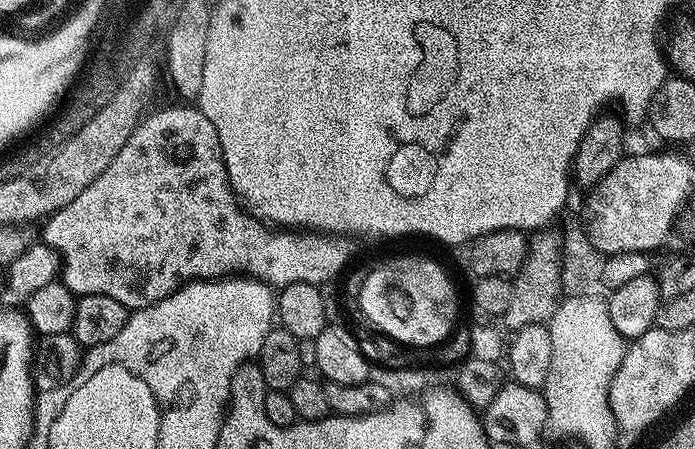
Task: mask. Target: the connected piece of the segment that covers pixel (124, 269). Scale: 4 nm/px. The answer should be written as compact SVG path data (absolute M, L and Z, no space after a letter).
M184 107L188 108L160 108L157 112L149 111L134 132L130 134L130 138L126 139L126 144L115 156L114 162L110 162L110 166L106 166L106 170L102 170L102 174L98 174L98 178L94 178L94 182L90 182L90 186L86 186L86 190L82 190L82 194L74 198L74 202L66 202L62 210L53 212L43 221L42 240L60 256L59 275L62 277L62 283L77 297L86 294L106 294L106 298L115 298L116 301L122 302L122 306L135 310L157 304L159 300L169 296L177 288L187 284L189 280L215 280L222 276L247 273L269 286L282 289L287 284L294 282L324 286L327 280L334 279L340 271L343 273L349 267L348 255L352 252L353 241L343 234L325 234L319 230L277 230L249 215L242 207L235 191L228 184L226 166L218 142L218 130L214 130L214 122L210 122L210 118L206 118L206 114L202 114L199 107Z

